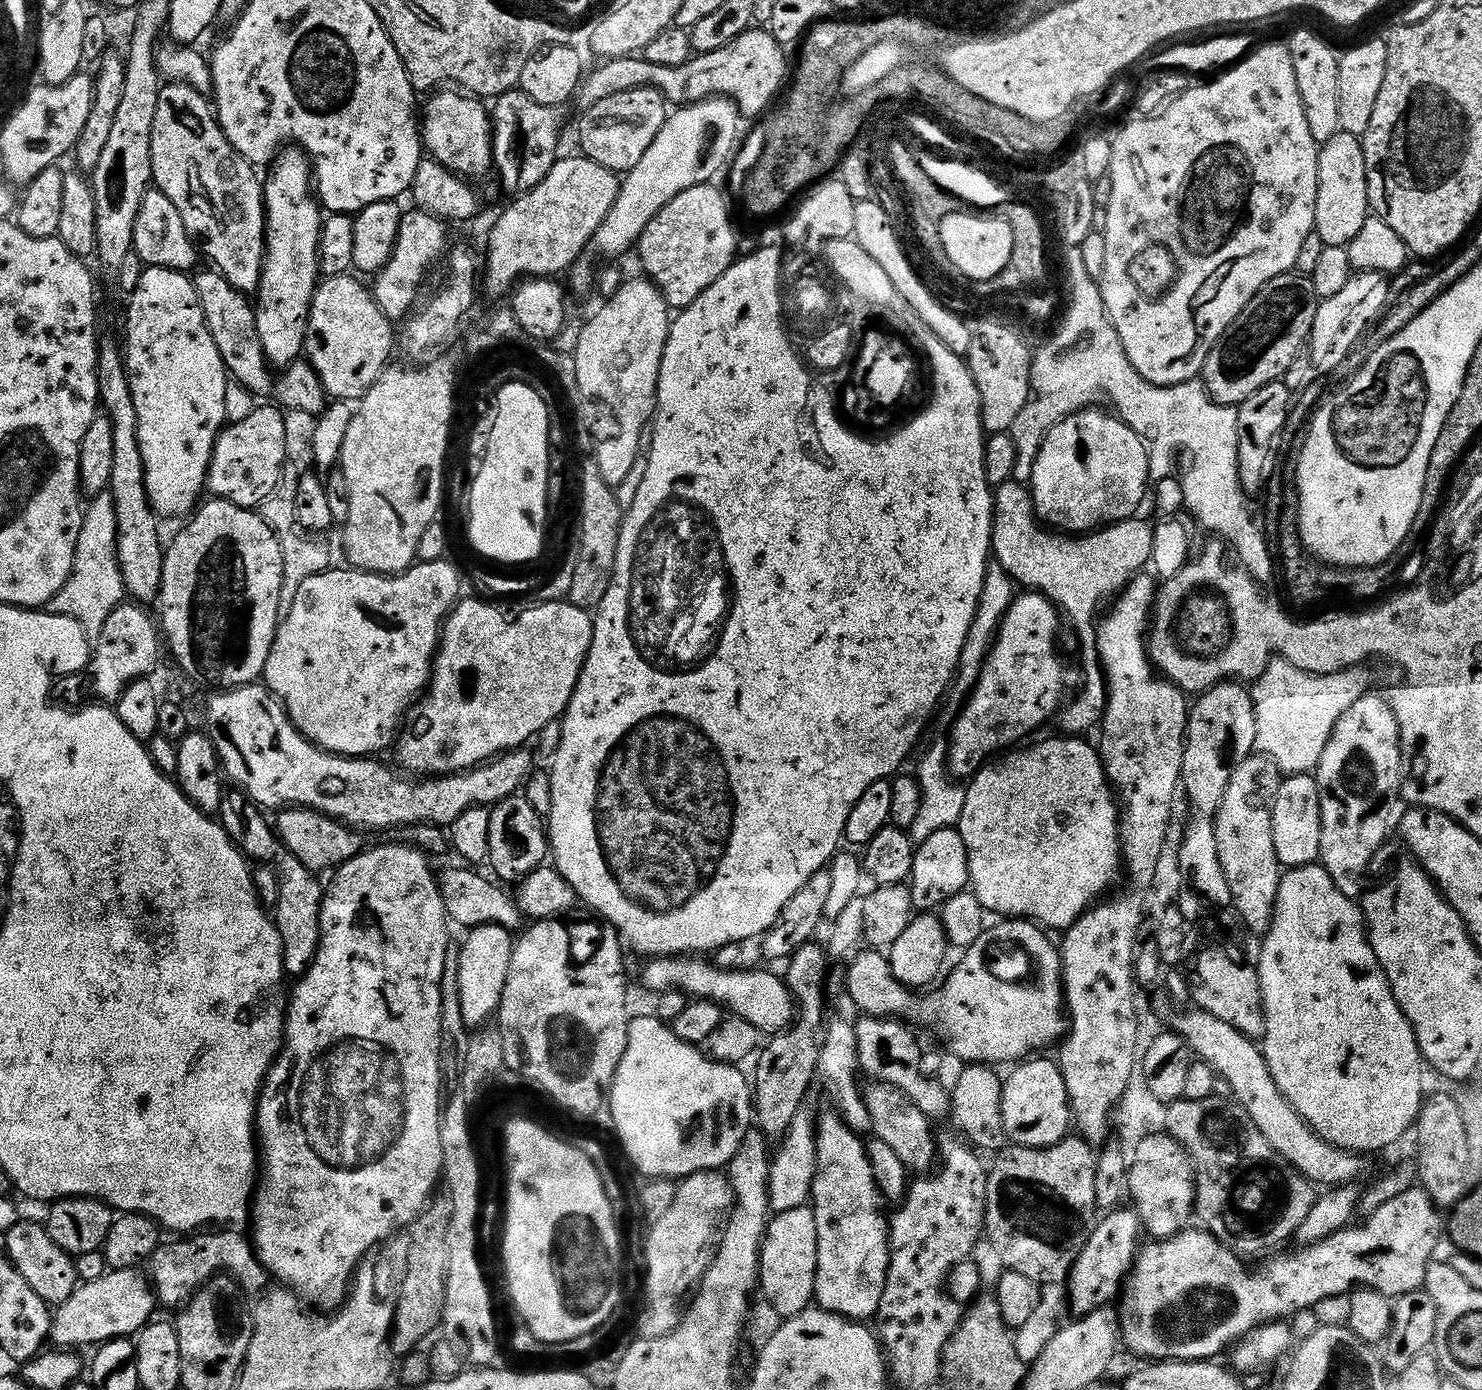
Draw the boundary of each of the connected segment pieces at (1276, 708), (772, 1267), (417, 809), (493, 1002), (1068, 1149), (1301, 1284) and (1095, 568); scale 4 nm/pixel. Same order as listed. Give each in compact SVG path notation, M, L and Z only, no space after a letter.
M1283 658L1271 660L1250 688L1256 715L1255 751L1269 756L1281 773L1288 776L1315 773L1336 721L1350 710L1350 706L1354 706L1354 702L1373 691L1370 669L1368 666L1357 666L1322 674L1304 672Z
M805 1206L802 1208L795 1208L794 1210L786 1210L785 1212L777 1212L768 1221L768 1229L764 1232L764 1242L760 1245L760 1274L758 1277L758 1288L764 1296L768 1299L768 1304L774 1311L780 1315L780 1318L787 1318L790 1316L797 1316L805 1312L807 1308L813 1303L816 1294L816 1271L818 1270L818 1226L816 1219L812 1213L811 1207Z
M263 683L247 684L241 688L217 691L208 700L208 728L214 746L220 755L220 763L227 779L232 780L237 789L261 809L310 808L324 816L331 816L345 826L360 828L405 828L413 826L450 826L471 808L491 806L507 796L515 796L527 785L534 771L532 756L528 750L505 752L489 760L479 768L469 768L467 772L455 772L452 776L435 778L413 778L399 771L391 772L376 758L353 758L335 756L311 744L293 726L283 704L273 696Z
M483 924L467 933L464 945L459 945L458 990L460 991L462 1018L469 1029L485 1027L497 1015L510 970L514 936L509 929L497 924Z
M1072 1134L1049 1148L1008 1146L995 1157L997 1160L987 1169L988 1196L984 1200L984 1226L986 1240L992 1243L993 1254L1004 1263L1007 1271L1022 1274L1039 1285L1065 1283L1072 1275L1072 1267L1076 1265L1098 1223L1095 1202L1098 1156L1092 1152L1095 1151L1086 1140Z
M1420 1186L1412 1187L1406 1190L1405 1193L1398 1195L1393 1201L1386 1202L1372 1216L1367 1217L1364 1224L1357 1223L1355 1226L1349 1226L1342 1232L1335 1232L1330 1238L1326 1238L1321 1244L1309 1244L1299 1249L1300 1253L1297 1256L1280 1256L1277 1260L1272 1260L1265 1266L1261 1272L1251 1272L1250 1269L1244 1268L1245 1261L1236 1253L1231 1252L1229 1248L1225 1248L1211 1232L1207 1230L1199 1230L1200 1232L1192 1232L1193 1230L1185 1230L1172 1236L1168 1240L1152 1242L1141 1247L1136 1263L1132 1265L1132 1271L1128 1273L1127 1280L1124 1281L1122 1289L1122 1299L1119 1301L1119 1311L1122 1313L1122 1344L1125 1349L1129 1348L1136 1356L1141 1356L1144 1362L1212 1362L1229 1351L1233 1346L1240 1343L1245 1337L1251 1335L1253 1331L1263 1327L1265 1324L1272 1324L1276 1321L1287 1321L1295 1312L1304 1312L1315 1309L1318 1302L1322 1302L1322 1298L1334 1298L1335 1296L1348 1296L1353 1290L1364 1289L1373 1292L1381 1292L1389 1298L1399 1298L1418 1292L1423 1289L1424 1279L1426 1278L1426 1270L1432 1263L1436 1252L1436 1247L1440 1244L1440 1234L1442 1238L1442 1216L1441 1209L1433 1204L1427 1193Z
M1016 479L1007 480L1006 483L999 485L994 492L994 503L996 505L996 513L992 519L992 556L994 557L995 563L1000 564L1005 568L1008 573L1011 574L1013 581L1021 589L1031 590L1033 592L1040 593L1041 596L1045 596L1046 599L1051 603L1056 605L1061 617L1065 621L1068 620L1072 623L1072 628L1076 631L1076 636L1080 639L1080 644L1084 649L1081 650L1080 656L1084 659L1084 685L1080 688L1080 693L1076 697L1069 699L1067 703L1061 707L1058 713L1058 721L1060 720L1061 733L1064 734L1088 734L1092 727L1099 725L1104 718L1104 707L1108 705L1108 686L1104 683L1104 670L1100 667L1100 657L1096 651L1096 634L1098 631L1098 615L1096 616L1096 611L1100 608L1100 603L1103 600L1111 601L1113 597L1117 594L1123 593L1124 589L1128 587L1130 583L1130 575L1128 576L1128 527L1127 523L1123 524L1109 524L1107 528L1101 528L1097 531L1090 532L1081 535L1079 538L1073 538L1068 534L1057 534L1055 531L1049 530L1047 527L1041 525L1040 521L1036 519L1036 510L1032 507L1032 493L1023 483L1020 483Z

